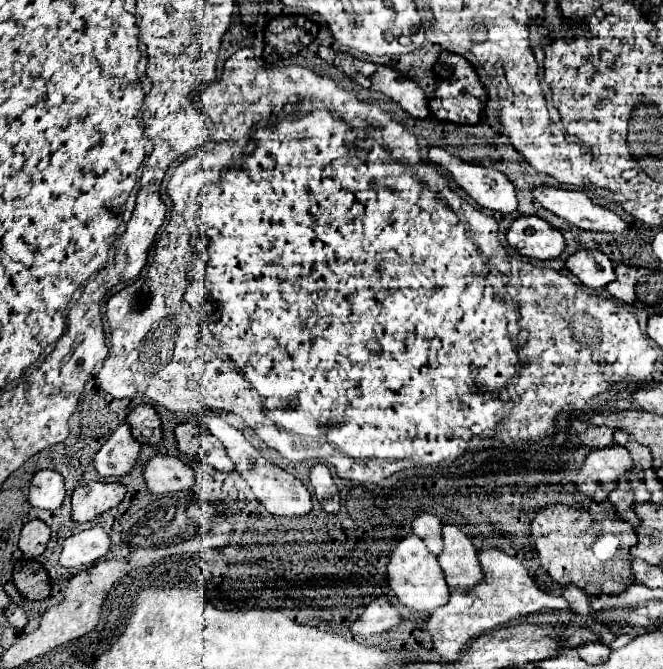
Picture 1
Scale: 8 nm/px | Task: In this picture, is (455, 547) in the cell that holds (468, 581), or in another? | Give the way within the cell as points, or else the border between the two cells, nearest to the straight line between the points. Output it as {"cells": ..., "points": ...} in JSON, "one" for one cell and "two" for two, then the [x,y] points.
{"cells":"one","points":[[465,563]]}

